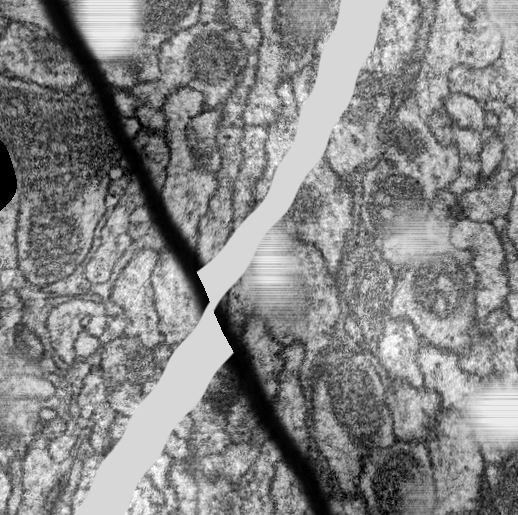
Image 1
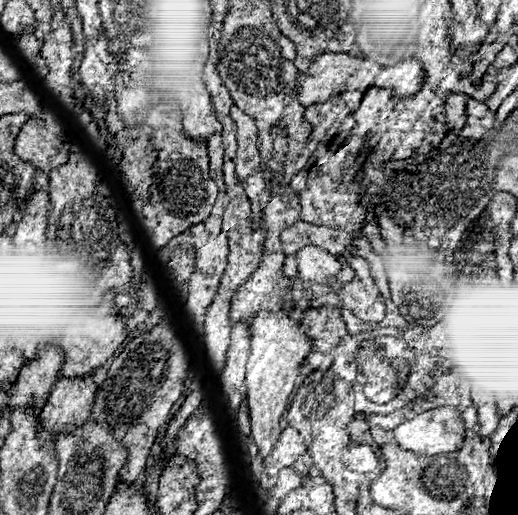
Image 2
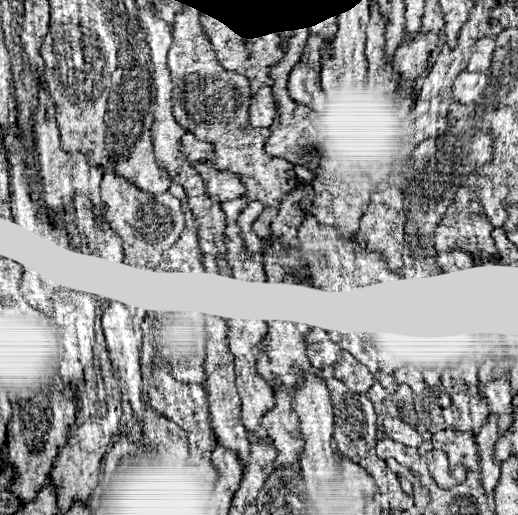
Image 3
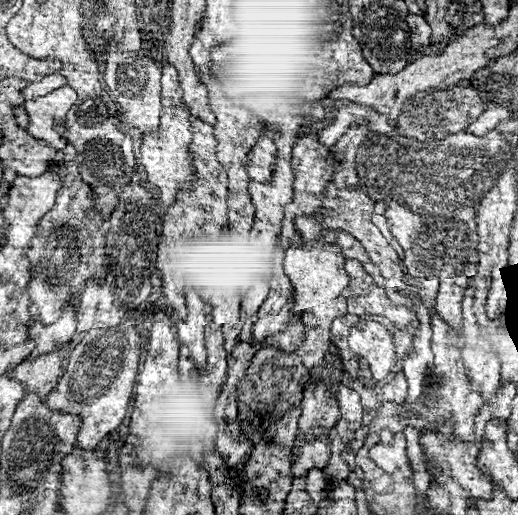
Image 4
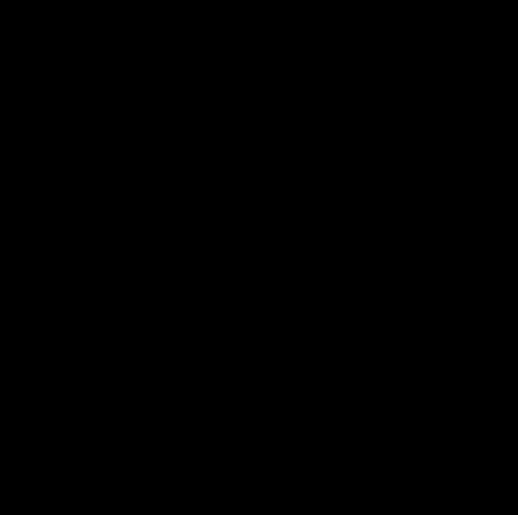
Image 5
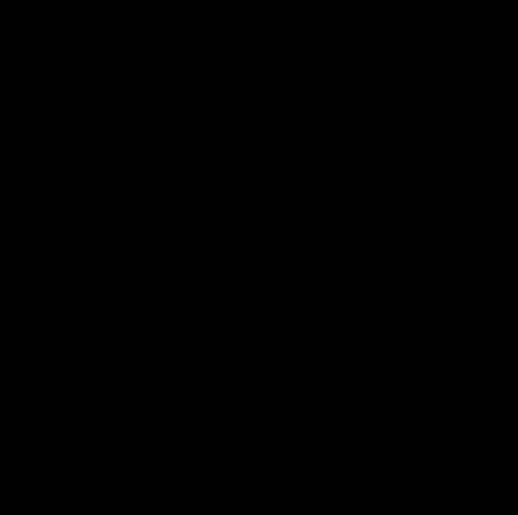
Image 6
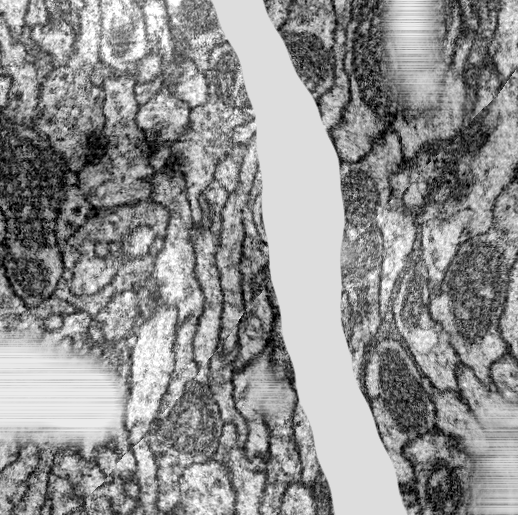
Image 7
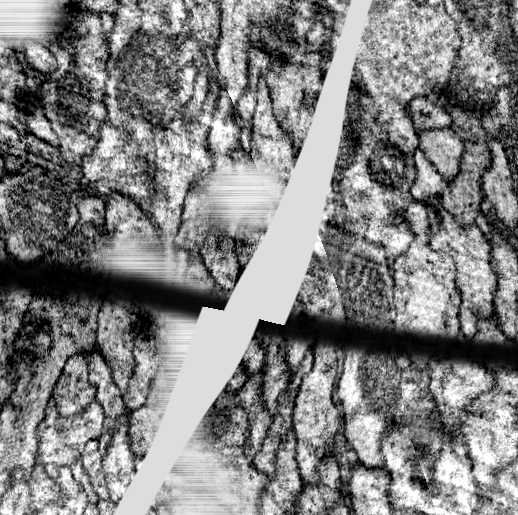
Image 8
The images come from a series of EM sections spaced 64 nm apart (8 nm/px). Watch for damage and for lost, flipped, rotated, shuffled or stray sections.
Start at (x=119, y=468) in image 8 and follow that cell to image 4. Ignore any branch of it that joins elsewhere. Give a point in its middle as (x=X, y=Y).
(x=314, y=455)

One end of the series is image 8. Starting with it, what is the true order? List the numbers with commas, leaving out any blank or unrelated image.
8, 4, 1, 2, 7, 3

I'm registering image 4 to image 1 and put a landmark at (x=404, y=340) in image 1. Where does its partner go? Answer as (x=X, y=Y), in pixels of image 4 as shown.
(x=87, y=317)

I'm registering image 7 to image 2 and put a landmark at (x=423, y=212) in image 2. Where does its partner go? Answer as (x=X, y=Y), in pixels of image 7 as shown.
(x=29, y=187)

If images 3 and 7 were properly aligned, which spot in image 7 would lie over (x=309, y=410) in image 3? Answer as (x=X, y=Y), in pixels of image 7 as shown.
(x=153, y=360)

